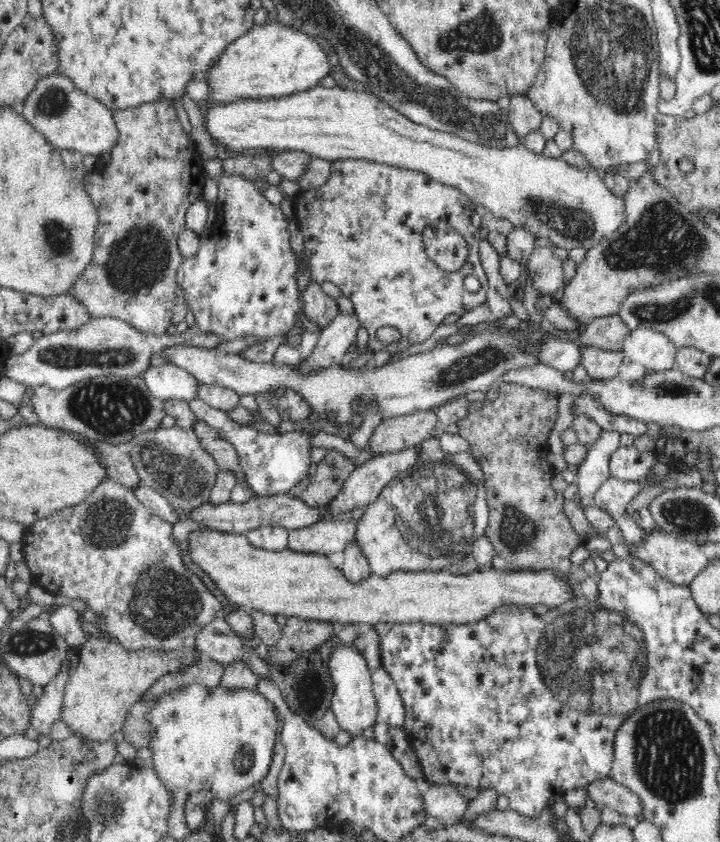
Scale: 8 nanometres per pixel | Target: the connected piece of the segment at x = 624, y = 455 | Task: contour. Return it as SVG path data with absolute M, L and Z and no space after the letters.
M618 448L612 453L608 467L610 475L620 481L638 481L657 464L654 454L640 453L632 448Z

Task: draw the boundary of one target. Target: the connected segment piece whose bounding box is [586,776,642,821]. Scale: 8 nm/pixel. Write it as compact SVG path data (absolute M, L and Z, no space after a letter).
M609 776L592 782L586 786L586 789L587 798L595 803L611 807L633 821L641 818L642 799L634 791L612 780Z

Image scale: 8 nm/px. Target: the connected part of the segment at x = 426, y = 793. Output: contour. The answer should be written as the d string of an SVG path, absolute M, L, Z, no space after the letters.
M430 783L423 785L422 790L426 816L436 816L444 822L461 819L471 801L458 794L456 787L450 785L433 786Z

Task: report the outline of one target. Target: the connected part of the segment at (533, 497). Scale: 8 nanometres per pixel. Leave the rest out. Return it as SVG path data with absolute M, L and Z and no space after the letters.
M500 383L498 390L499 396L496 400L485 400L482 402L471 402L468 414L465 418L458 420L459 435L470 443L471 452L474 454L476 461L480 464L484 471L484 484L486 485L487 499L484 500L484 508L488 508L488 526L485 530L485 536L492 542L495 549L495 556L493 558L492 567L495 570L515 570L521 571L556 571L556 575L560 577L568 577L571 572L570 568L570 554L574 552L581 544L581 538L573 531L570 521L564 513L564 495L552 489L552 479L556 476L556 471L552 464L548 461L548 440L555 423L558 419L558 402L557 394L549 395L548 392L542 389L535 389L530 386L522 384Z

